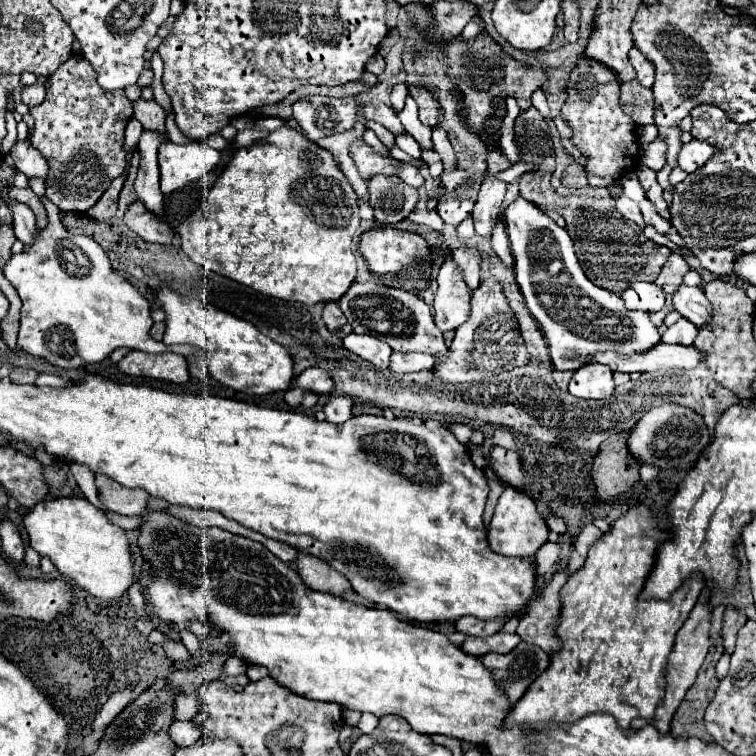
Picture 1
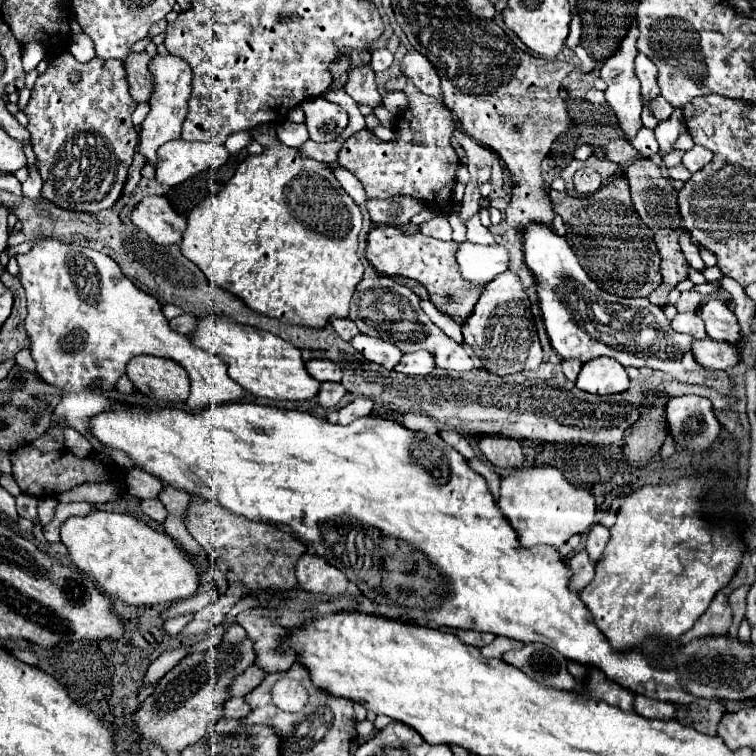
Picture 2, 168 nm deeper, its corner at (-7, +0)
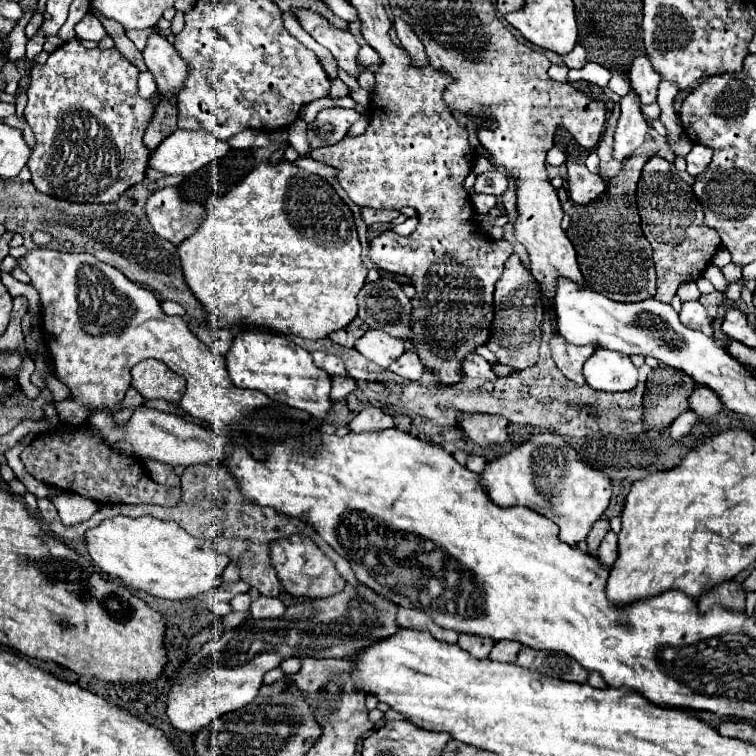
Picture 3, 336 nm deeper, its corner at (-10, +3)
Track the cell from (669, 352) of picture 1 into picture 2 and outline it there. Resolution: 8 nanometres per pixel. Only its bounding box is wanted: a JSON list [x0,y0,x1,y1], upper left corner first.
[693,338,741,370]

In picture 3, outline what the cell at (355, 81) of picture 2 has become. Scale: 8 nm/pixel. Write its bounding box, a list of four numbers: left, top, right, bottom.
[296,11,368,79]

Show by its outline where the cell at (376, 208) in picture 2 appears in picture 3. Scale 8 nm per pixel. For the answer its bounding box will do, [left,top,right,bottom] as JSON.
[362,207,400,225]

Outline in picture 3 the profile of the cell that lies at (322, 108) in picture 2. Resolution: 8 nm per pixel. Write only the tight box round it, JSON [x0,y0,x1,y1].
[308,107,362,147]

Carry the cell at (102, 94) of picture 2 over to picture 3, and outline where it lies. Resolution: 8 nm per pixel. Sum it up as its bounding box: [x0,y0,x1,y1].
[24,39,154,203]

